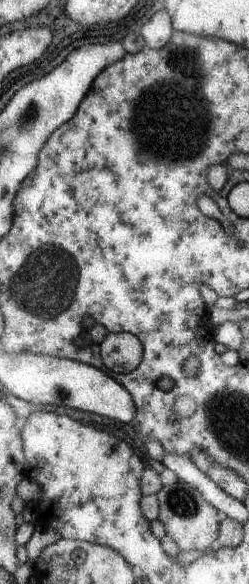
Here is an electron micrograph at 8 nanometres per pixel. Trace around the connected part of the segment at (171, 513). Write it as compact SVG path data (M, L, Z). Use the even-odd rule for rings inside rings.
M178 480L174 484L159 488L155 498L159 502L157 519L163 524L165 534L175 543L179 552L203 552L217 542L218 521L221 516L216 508L203 500L203 496L195 488Z

